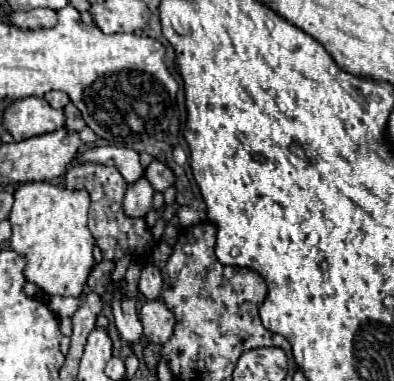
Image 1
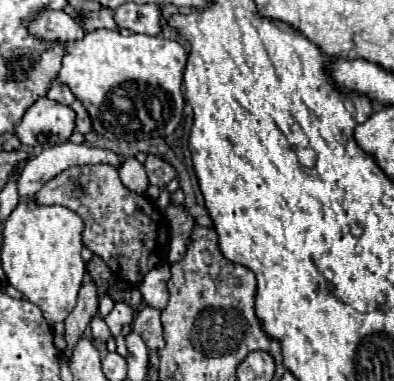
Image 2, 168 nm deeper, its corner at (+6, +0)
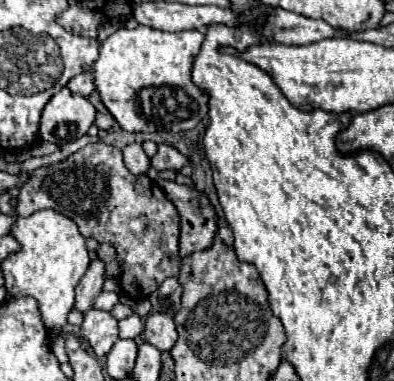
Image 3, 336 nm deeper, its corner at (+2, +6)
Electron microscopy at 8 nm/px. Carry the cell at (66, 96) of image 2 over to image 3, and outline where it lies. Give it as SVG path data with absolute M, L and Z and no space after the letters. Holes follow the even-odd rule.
M81 73L81 75L73 77L67 87L69 87L73 93L79 93L79 95L85 95L85 97L87 97L87 95L95 89L95 85L93 85L93 75L91 75L91 73Z

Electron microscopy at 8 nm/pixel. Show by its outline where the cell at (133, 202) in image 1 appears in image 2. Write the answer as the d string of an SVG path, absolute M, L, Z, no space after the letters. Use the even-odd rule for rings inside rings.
M133 157L125 159L125 163L119 167L119 177L129 191L133 191L137 195L145 195L149 181L147 181L143 165L137 159L133 159Z

